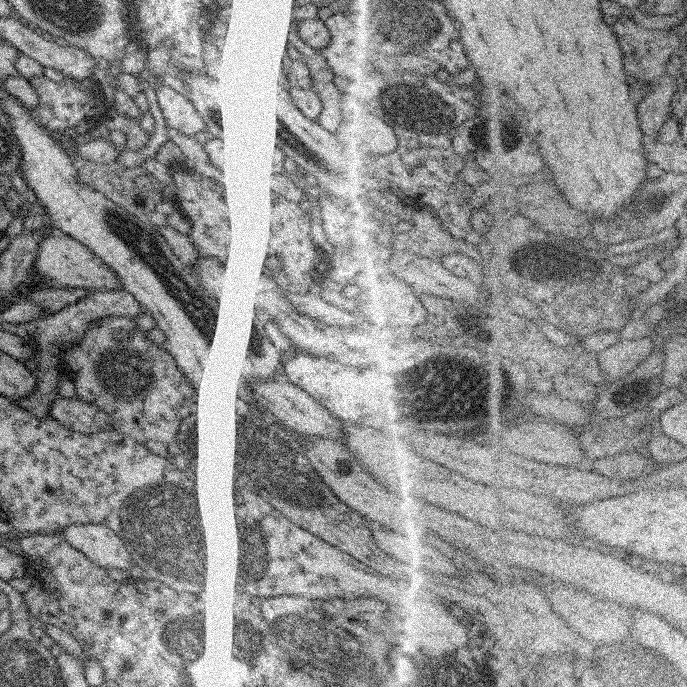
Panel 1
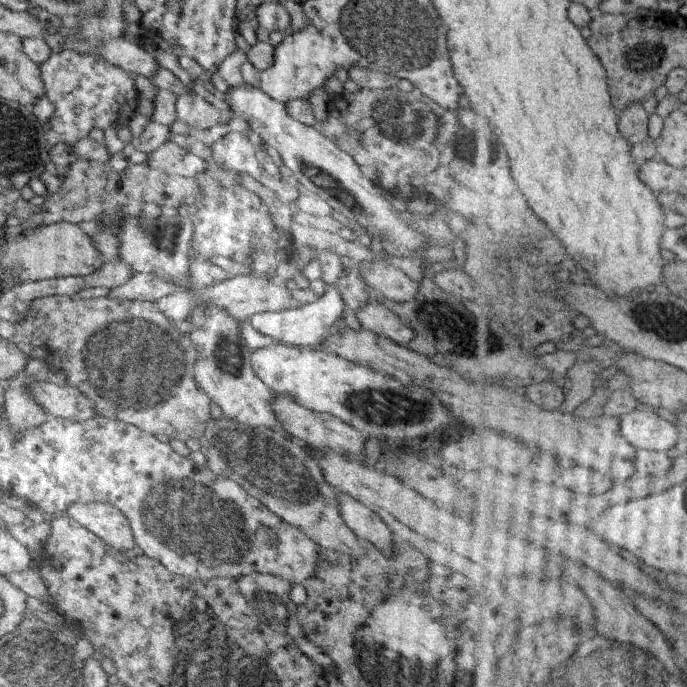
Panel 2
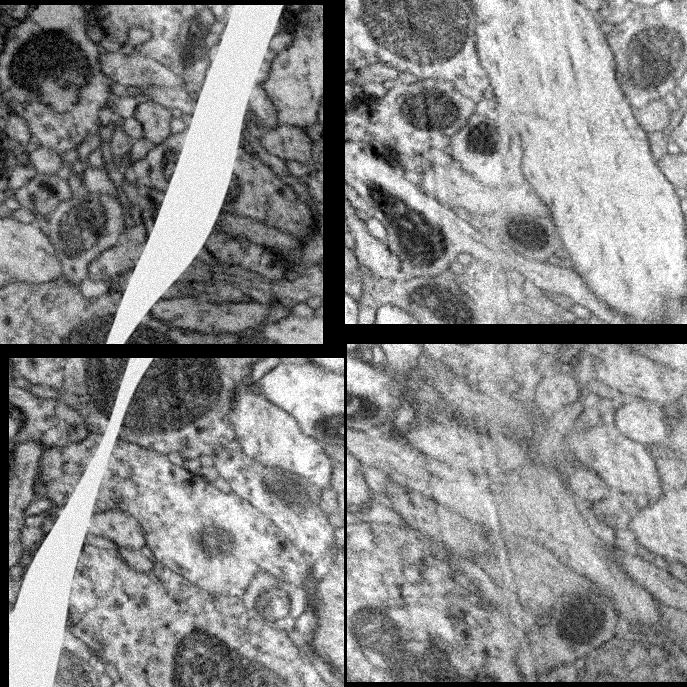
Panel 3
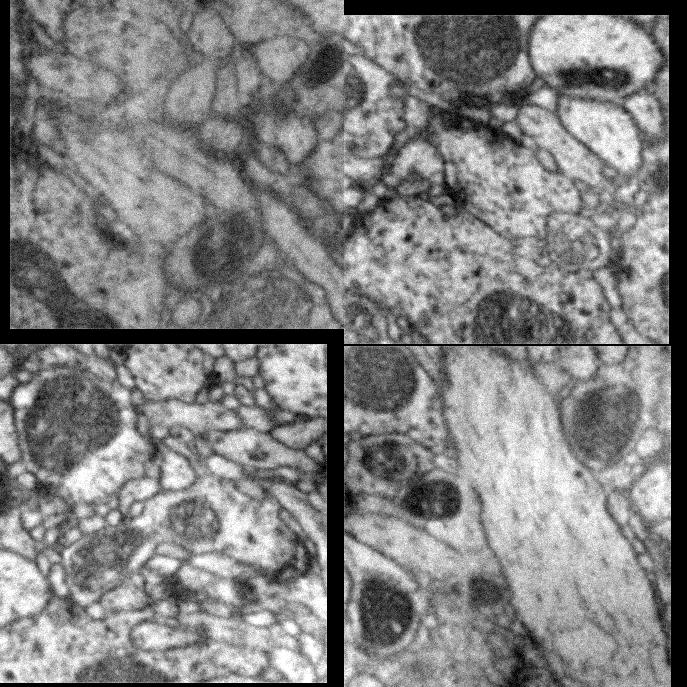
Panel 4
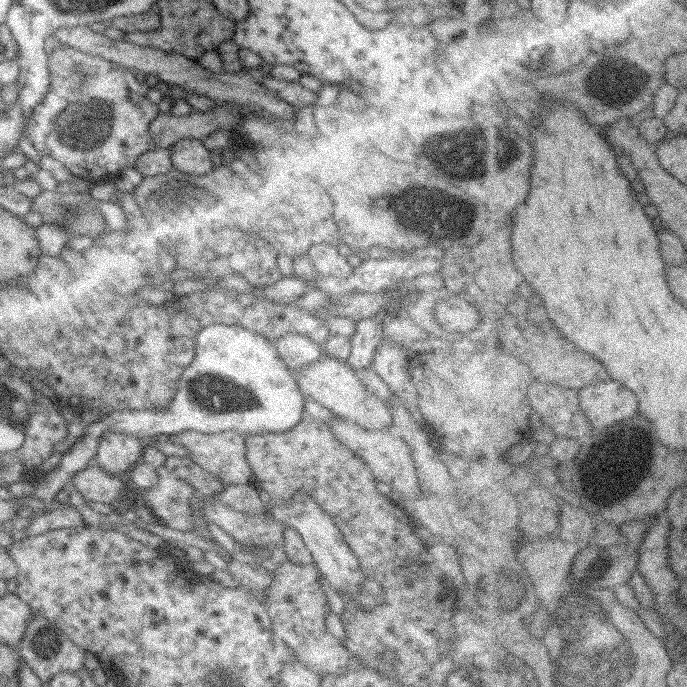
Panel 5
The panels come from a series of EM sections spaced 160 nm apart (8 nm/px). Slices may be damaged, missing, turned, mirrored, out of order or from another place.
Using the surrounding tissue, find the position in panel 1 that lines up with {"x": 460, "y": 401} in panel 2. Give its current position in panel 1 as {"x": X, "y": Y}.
{"x": 470, "y": 391}

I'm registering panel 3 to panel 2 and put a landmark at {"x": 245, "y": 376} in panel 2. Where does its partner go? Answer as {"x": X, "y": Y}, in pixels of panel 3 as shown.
{"x": 270, "y": 396}

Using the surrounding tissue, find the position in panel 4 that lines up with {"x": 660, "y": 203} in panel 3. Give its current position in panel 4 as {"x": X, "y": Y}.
{"x": 624, "y": 561}

